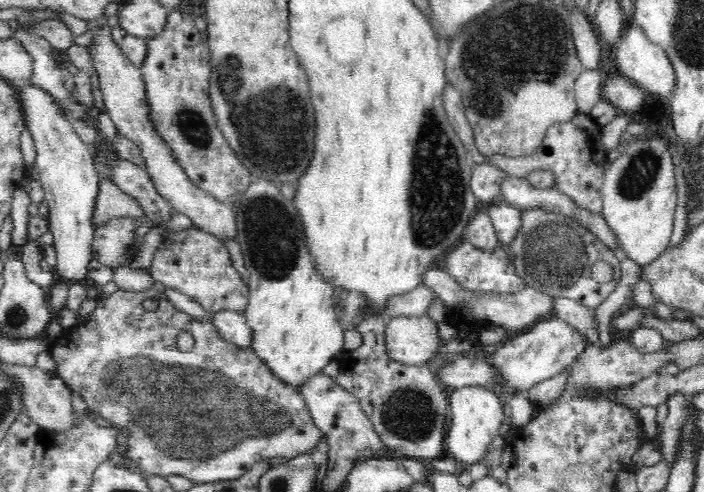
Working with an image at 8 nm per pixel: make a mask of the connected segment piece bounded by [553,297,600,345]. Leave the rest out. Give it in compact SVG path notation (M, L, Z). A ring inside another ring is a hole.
M554 297L553 301L554 316L572 325L578 333L587 338L587 342L600 344L599 327L593 308L564 297Z

